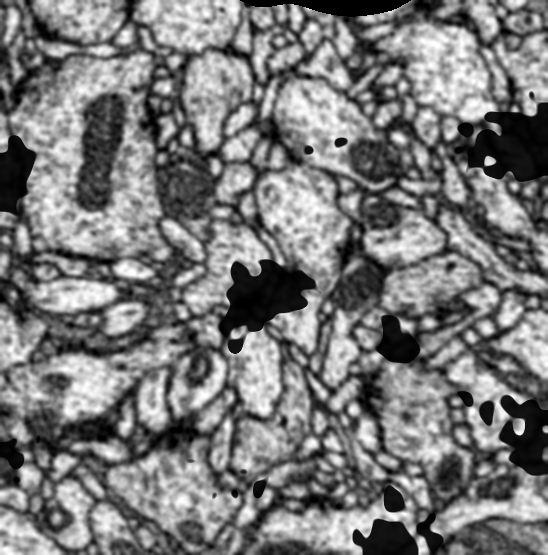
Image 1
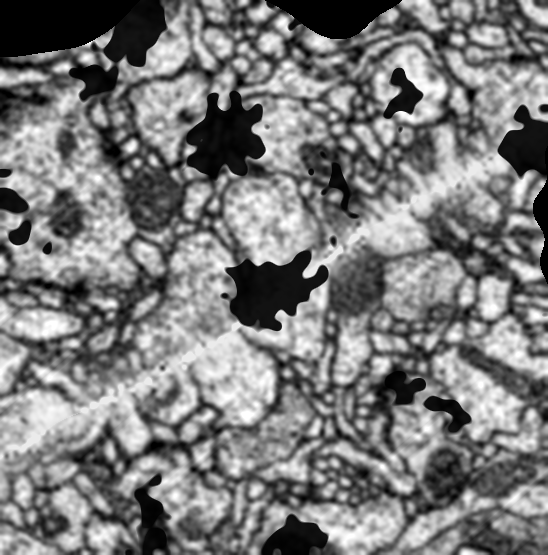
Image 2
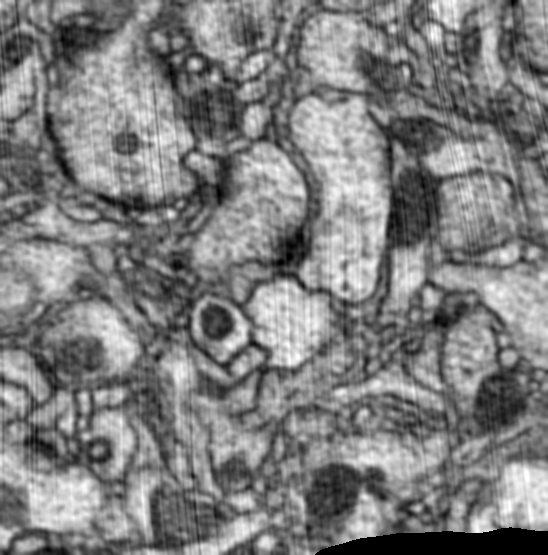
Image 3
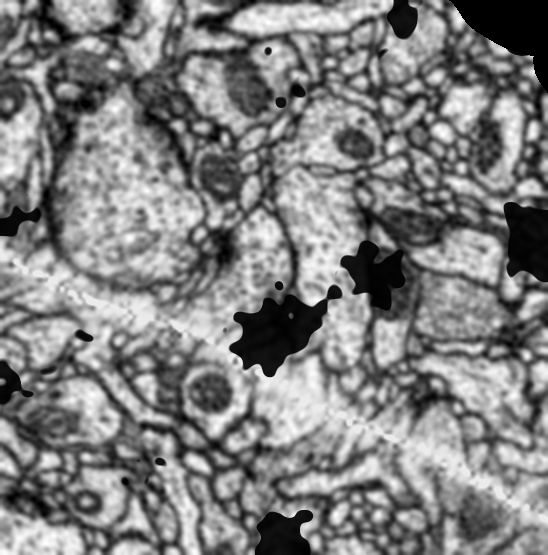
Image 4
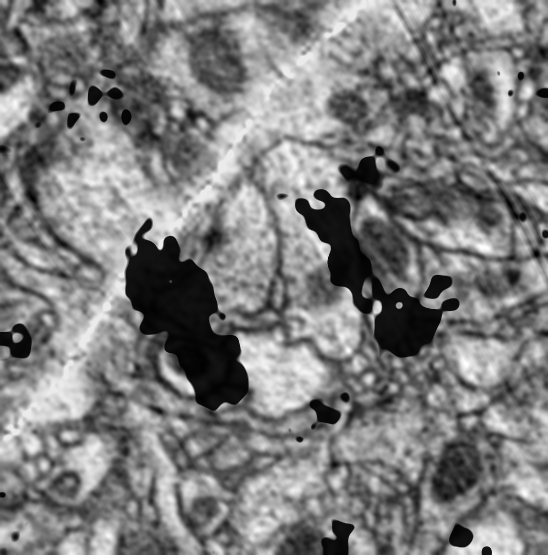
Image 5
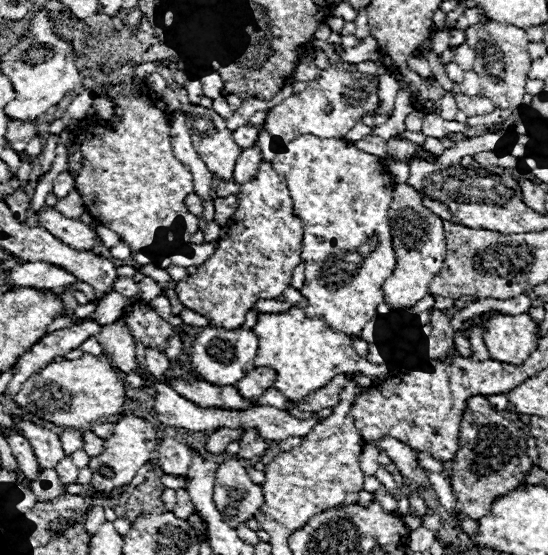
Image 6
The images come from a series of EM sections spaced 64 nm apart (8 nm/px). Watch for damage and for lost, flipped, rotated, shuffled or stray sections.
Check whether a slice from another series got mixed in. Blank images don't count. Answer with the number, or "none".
none

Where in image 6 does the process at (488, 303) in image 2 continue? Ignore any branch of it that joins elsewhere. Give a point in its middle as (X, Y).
(535, 196)

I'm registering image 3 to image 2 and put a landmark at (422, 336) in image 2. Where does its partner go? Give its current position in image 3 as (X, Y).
(475, 260)

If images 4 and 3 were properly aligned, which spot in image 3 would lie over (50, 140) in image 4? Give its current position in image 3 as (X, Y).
(57, 75)

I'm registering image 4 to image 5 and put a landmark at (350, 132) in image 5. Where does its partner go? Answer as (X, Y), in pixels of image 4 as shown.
(353, 164)

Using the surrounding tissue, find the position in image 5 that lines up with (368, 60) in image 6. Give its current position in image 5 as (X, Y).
(363, 70)

